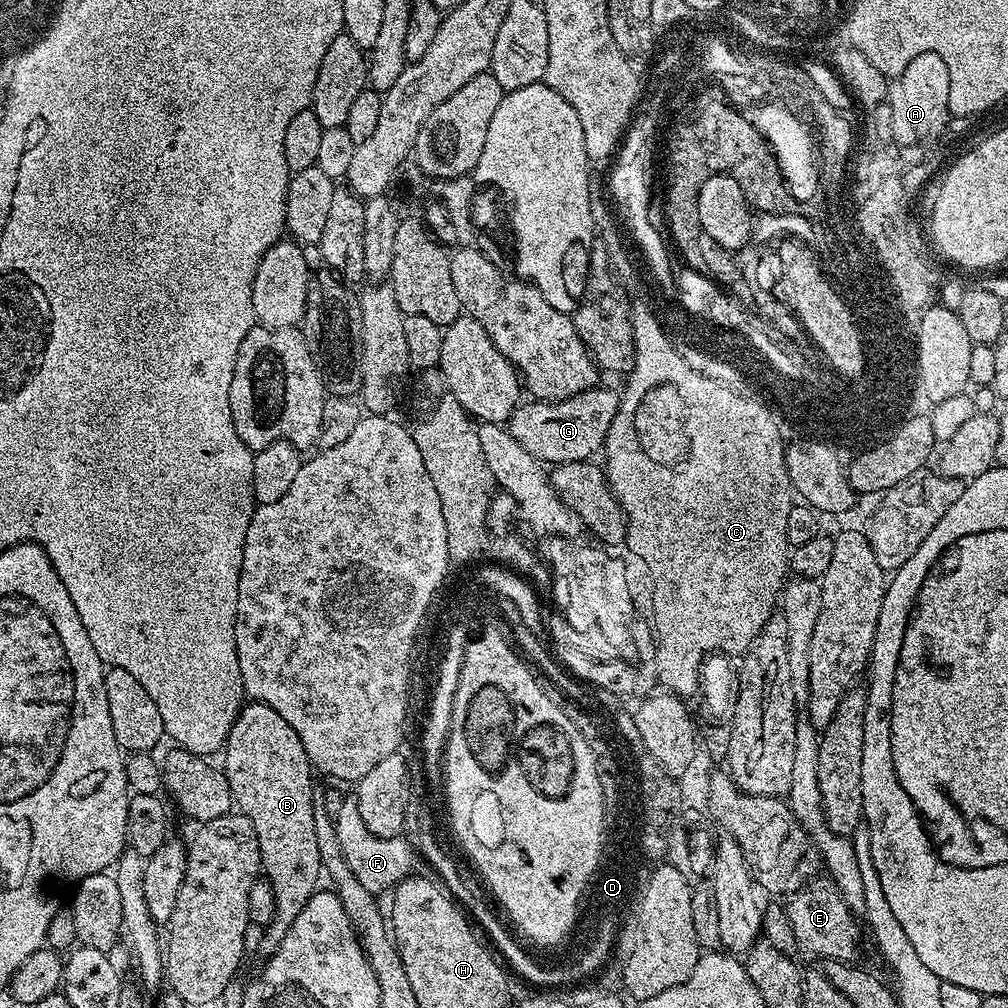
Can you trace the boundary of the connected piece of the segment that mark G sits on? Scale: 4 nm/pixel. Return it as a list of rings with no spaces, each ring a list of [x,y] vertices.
[[[597,386],[582,394],[574,394],[565,400],[537,400],[521,403],[512,411],[506,421],[508,433],[523,448],[530,450],[530,454],[535,460],[548,466],[578,462],[579,460],[592,460],[595,457],[595,452],[597,455],[603,449],[604,439],[610,430],[610,422],[614,422],[614,414],[618,414],[618,406],[620,405],[620,392],[617,389],[604,387]]]

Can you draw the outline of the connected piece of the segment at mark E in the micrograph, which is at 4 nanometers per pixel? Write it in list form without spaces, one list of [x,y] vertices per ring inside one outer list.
[[[813,882],[793,892],[787,897],[786,907],[790,926],[794,926],[794,938],[801,949],[813,952],[828,960],[824,962],[852,962],[860,948],[861,921],[856,921],[857,913],[849,908],[840,896],[840,891],[831,882]]]

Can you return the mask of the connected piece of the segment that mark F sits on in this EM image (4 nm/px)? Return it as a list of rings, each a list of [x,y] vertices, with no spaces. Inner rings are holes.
[[[355,795],[344,796],[342,810],[338,810],[334,821],[341,854],[347,865],[350,866],[350,870],[354,872],[355,877],[359,882],[362,882],[362,885],[366,886],[366,890],[375,894],[381,894],[384,891],[387,893],[389,890],[395,889],[396,885],[413,871],[413,845],[403,835],[375,836],[365,822],[362,822]]]

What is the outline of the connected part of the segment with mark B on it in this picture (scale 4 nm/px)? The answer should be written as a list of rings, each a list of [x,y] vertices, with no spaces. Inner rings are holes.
[[[255,702],[245,703],[240,710],[239,718],[224,744],[222,767],[230,782],[232,803],[241,816],[250,818],[250,826],[254,826],[254,834],[258,834],[258,850],[260,851],[260,867],[263,879],[270,882],[274,889],[274,902],[277,913],[295,914],[308,897],[314,895],[321,887],[322,869],[314,832],[314,806],[312,791],[314,789],[314,769],[308,761],[306,750],[302,750],[302,742],[298,734],[294,734],[290,722],[278,714],[278,710],[270,710],[270,706]]]

